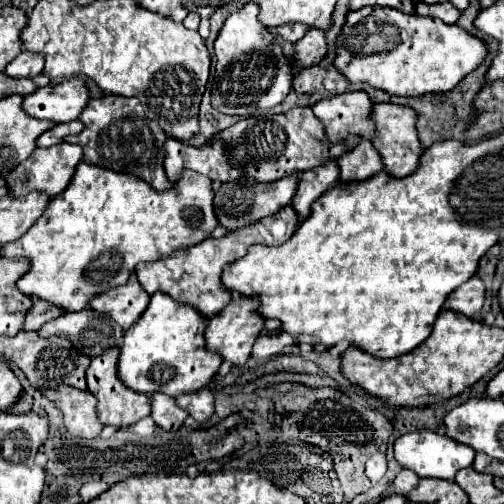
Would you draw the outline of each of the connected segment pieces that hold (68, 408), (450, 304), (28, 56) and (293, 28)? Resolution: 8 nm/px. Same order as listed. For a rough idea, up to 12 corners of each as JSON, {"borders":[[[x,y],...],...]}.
{"borders":[[[58,388],[56,408],[70,436],[96,438],[96,398]],[[472,276],[456,288],[444,308],[476,318],[484,304],[484,284]],[[20,52],[8,66],[10,78],[34,78],[44,56]],[[284,24],[274,32],[286,42],[296,42],[308,32],[304,24]]]}

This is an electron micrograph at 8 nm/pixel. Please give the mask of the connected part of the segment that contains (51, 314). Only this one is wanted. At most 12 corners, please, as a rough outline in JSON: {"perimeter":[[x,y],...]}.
{"perimeter":[[36,300],[26,314],[24,330],[36,332],[62,314],[60,308]]}

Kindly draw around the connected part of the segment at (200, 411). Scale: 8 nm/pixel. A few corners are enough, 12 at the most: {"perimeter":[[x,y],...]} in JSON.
{"perimeter":[[208,386],[176,404],[198,424],[214,414],[214,394]]}

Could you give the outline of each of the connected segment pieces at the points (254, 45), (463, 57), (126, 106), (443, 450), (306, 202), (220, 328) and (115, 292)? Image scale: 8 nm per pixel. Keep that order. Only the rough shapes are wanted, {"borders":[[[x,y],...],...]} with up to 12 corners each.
{"borders":[[[252,2],[214,42],[212,106],[246,118],[294,76]],[[374,6],[346,14],[334,66],[416,98],[484,58],[454,24]],[[90,100],[64,142],[82,162],[140,176],[158,192],[166,136],[140,100]],[[432,430],[394,442],[394,458],[420,478],[452,480],[474,450]],[[334,160],[300,174],[292,208],[298,222],[338,182]],[[230,302],[204,332],[206,350],[244,366],[264,320]],[[136,274],[128,284],[96,296],[90,306],[126,330],[150,296]]]}

